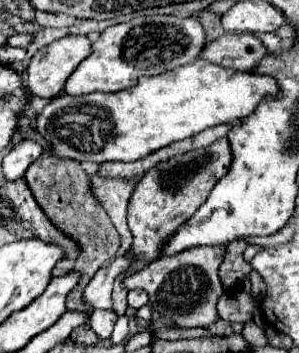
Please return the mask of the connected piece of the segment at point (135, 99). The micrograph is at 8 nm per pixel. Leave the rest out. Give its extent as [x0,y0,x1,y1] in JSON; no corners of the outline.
[38,59,280,163]

